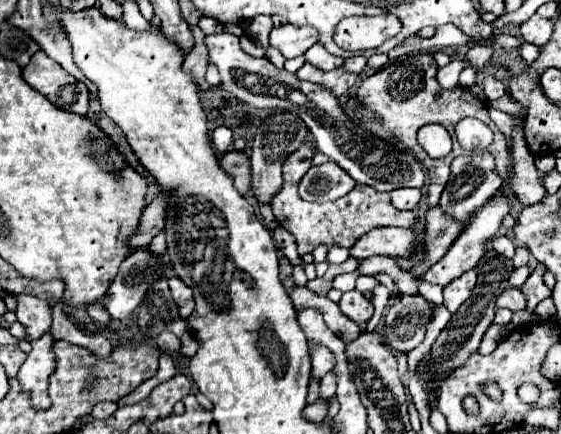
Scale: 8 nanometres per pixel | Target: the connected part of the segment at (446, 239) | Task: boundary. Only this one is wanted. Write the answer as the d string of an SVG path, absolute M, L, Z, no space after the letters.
M435 205L427 211L425 221L427 221L427 227L425 227L427 229L425 261L413 269L415 275L423 275L433 263L437 263L467 225L467 223L453 219L451 215L445 215L445 211L439 205Z

